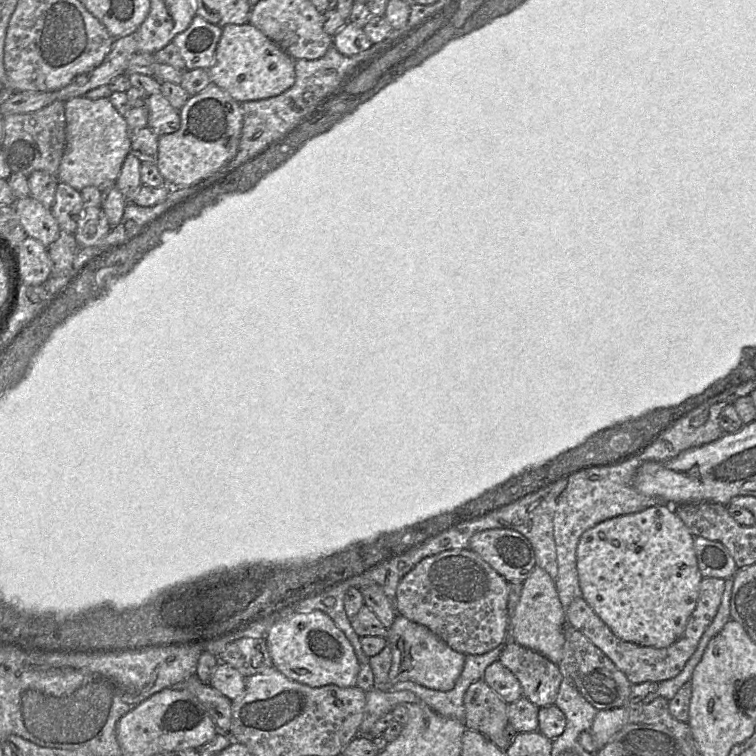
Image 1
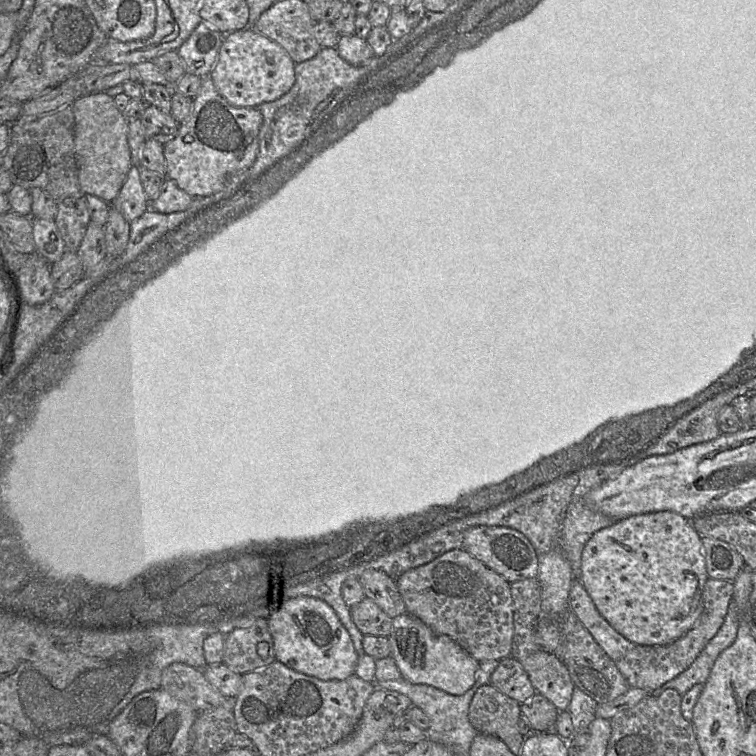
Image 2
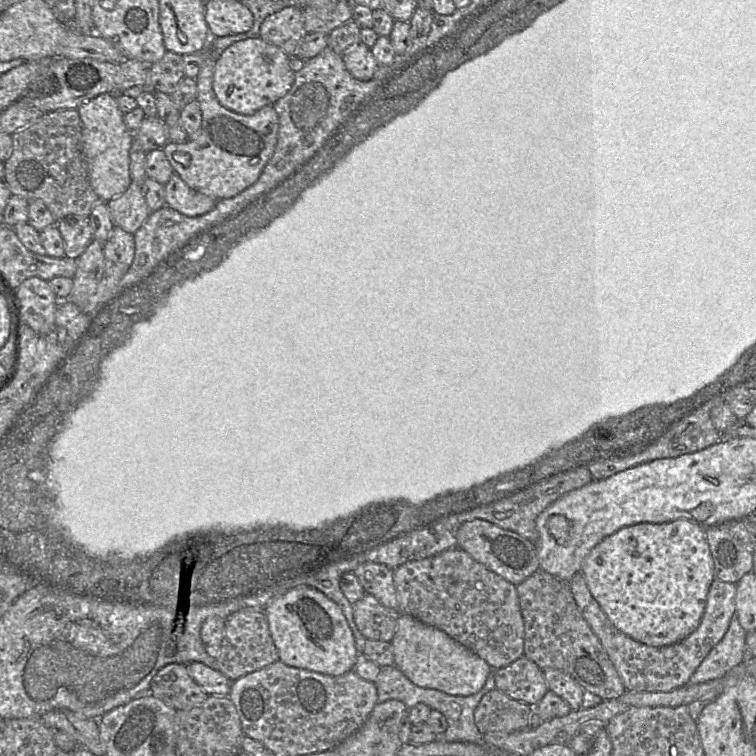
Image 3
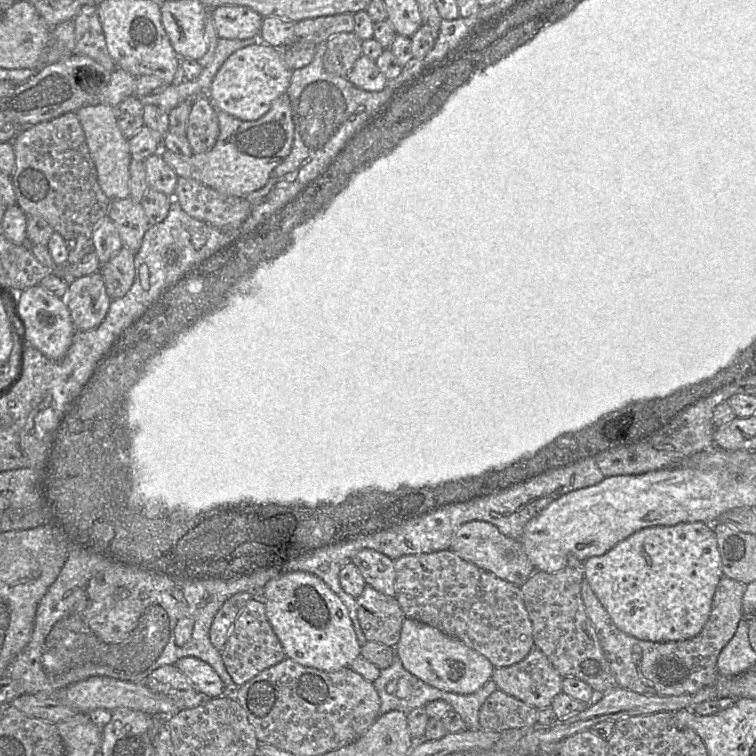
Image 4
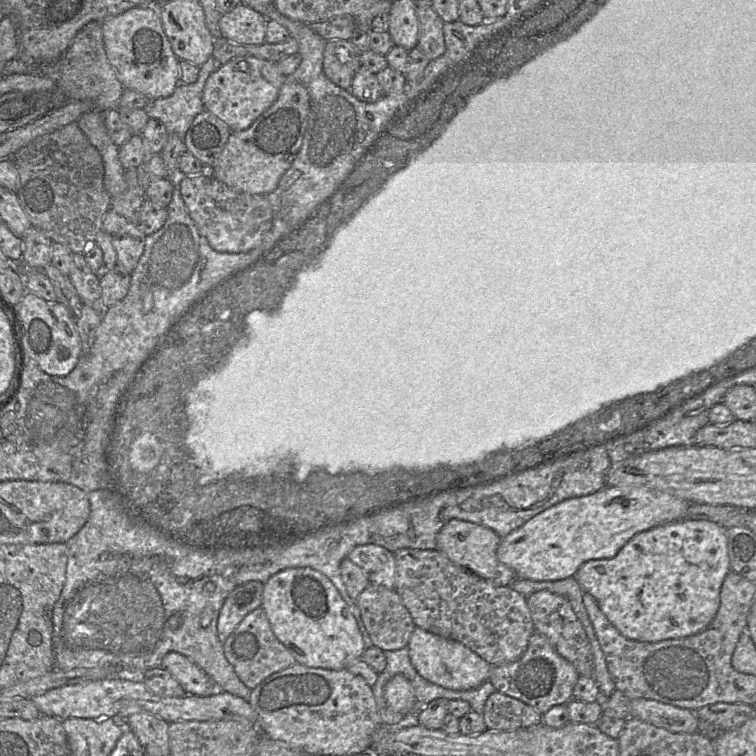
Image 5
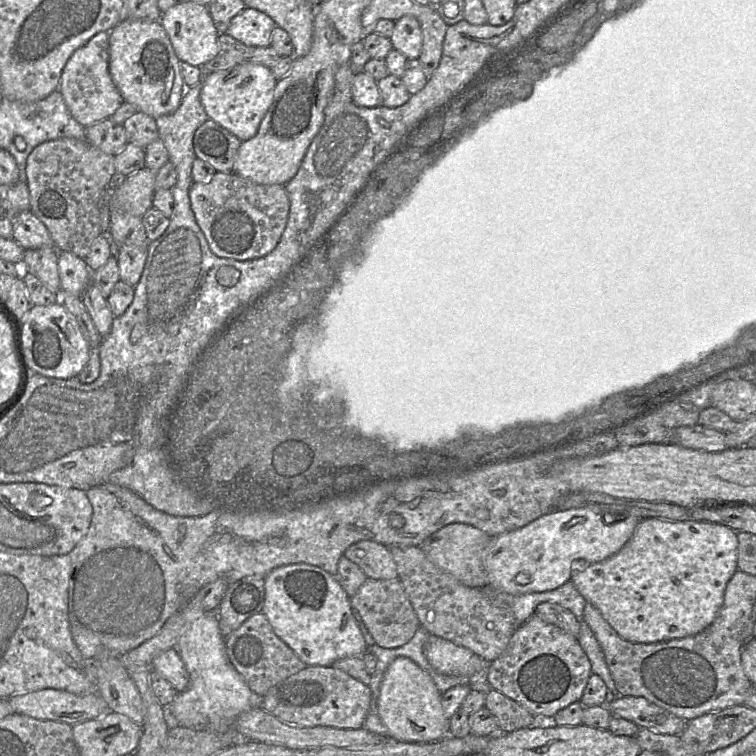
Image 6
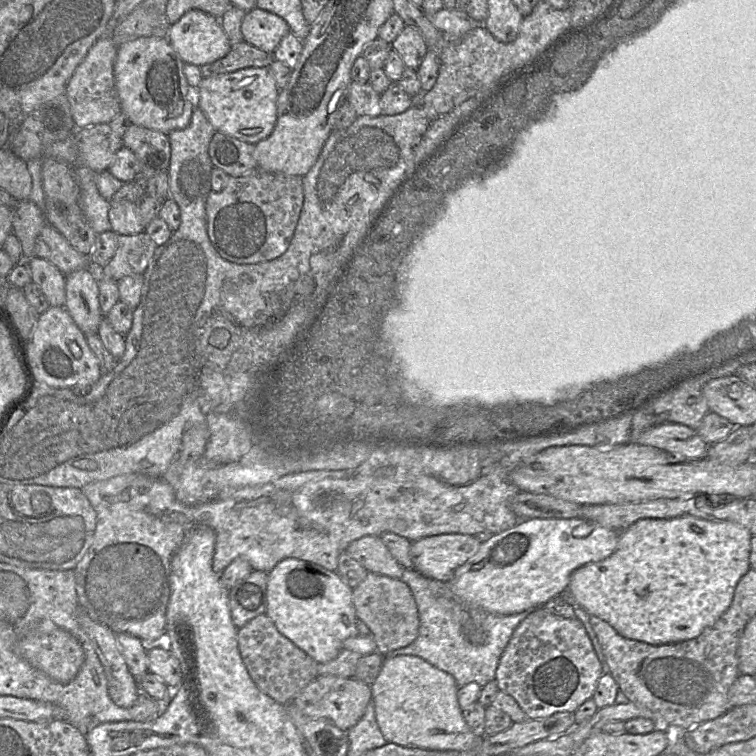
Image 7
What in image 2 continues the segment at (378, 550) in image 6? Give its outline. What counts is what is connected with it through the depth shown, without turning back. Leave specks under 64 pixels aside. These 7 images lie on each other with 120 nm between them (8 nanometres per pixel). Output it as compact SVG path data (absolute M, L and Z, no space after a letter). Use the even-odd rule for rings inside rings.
M367 570L358 581L365 597L371 599L391 619L406 612L395 581L384 572Z

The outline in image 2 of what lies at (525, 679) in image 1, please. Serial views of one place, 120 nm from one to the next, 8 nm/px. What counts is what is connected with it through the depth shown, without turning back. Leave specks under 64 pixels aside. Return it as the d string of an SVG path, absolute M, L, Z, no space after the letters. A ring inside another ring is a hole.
M536 650L523 660L515 659L520 662L528 674L536 693L541 694L552 702L559 711L568 709L575 685L571 680L567 667L555 654L544 650Z

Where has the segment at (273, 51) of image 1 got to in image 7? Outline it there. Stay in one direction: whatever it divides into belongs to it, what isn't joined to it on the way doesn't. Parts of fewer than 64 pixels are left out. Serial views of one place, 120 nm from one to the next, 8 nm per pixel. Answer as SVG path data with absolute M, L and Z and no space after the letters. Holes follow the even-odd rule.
M244 68L203 78L195 91L193 104L201 109L215 131L256 144L275 127L279 90L268 68Z

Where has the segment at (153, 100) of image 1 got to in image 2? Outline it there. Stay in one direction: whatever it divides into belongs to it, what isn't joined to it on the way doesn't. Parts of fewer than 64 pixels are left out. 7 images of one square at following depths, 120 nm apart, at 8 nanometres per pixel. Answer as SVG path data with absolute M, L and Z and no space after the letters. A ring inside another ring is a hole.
M148 105L141 120L146 139L154 139L165 145L178 134L180 124L171 113L166 113L156 106Z

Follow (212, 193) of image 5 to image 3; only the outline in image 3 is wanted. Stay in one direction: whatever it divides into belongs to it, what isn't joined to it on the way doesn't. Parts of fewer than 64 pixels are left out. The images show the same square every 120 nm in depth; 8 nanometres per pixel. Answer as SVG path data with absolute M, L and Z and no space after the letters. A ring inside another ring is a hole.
M173 173L165 187L165 206L189 217L201 216L214 209L217 200L190 188Z

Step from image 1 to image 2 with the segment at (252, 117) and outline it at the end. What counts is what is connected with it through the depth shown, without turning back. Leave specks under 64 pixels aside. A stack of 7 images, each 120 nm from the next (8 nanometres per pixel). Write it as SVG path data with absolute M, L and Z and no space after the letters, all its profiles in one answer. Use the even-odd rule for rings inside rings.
M333 47L321 48L313 58L295 63L296 80L292 88L280 98L256 107L263 116L257 157L250 168L235 175L245 175L245 180L255 177L296 148L321 119L355 88L359 80L374 68L374 63L370 62L361 66L349 64Z

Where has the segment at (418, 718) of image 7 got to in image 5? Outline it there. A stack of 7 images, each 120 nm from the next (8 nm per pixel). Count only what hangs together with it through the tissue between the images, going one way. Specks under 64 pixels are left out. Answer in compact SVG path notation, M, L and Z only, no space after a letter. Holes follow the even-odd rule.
M401 674L392 677L386 684L385 699L393 712L404 716L411 716L418 712L418 702L413 687Z

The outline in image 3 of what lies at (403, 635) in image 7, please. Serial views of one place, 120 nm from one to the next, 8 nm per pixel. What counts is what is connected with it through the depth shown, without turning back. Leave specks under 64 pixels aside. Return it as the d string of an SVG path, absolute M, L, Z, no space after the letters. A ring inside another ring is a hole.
M365 595L353 604L353 618L359 632L367 640L391 642L396 631L397 620L400 613L396 610L382 606L372 595Z

